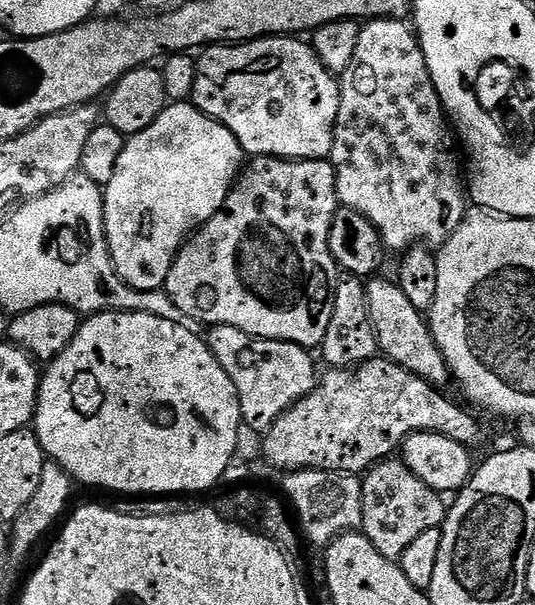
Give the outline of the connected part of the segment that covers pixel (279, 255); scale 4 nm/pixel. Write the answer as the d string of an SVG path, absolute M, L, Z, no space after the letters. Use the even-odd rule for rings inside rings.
M251 157L240 172L235 186L229 191L225 203L217 211L217 215L213 215L213 219L209 219L200 229L195 230L175 256L175 262L167 276L165 291L173 299L173 303L181 307L184 317L197 319L204 326L228 325L245 331L250 337L260 337L266 341L288 341L302 345L304 349L314 350L322 346L325 331L329 331L329 319L333 319L333 299L341 276L340 267L333 259L329 247L333 219L339 208L341 206L337 195L335 166L330 160L290 161L284 157Z

